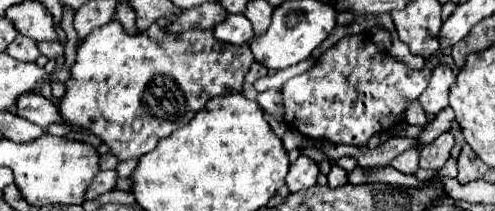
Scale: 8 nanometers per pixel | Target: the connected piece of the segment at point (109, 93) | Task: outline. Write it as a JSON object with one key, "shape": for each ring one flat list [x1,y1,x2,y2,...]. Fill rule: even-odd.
{"shape":[[111,21,107,23,107,27,99,27,99,31,93,31,91,35,87,35,85,43,81,45,81,49,77,51,77,61,75,65,71,67,71,77,69,81,65,81,65,87,67,87,67,93,65,97,61,99,61,105,59,105,59,111,61,115,65,117,65,123,67,125,77,125,77,127,87,127,91,133,95,133,99,139,103,139,103,143,107,143,111,147,111,153,119,159,119,161,125,161,125,159,133,159,133,157,143,157,145,153,153,151,157,147,157,143,163,139,163,137,169,137,175,129,187,125,205,105,209,99,213,97,225,97,225,95,233,95,233,93,239,93,243,89,243,77,247,75,249,67,253,63,253,53,247,45,229,45,229,43,221,43,215,39,213,35,213,29,209,31,183,31,183,33,169,33,167,29,159,27,159,25,151,25,147,31,143,33,135,33,135,35,129,35,123,25,119,21]]}

